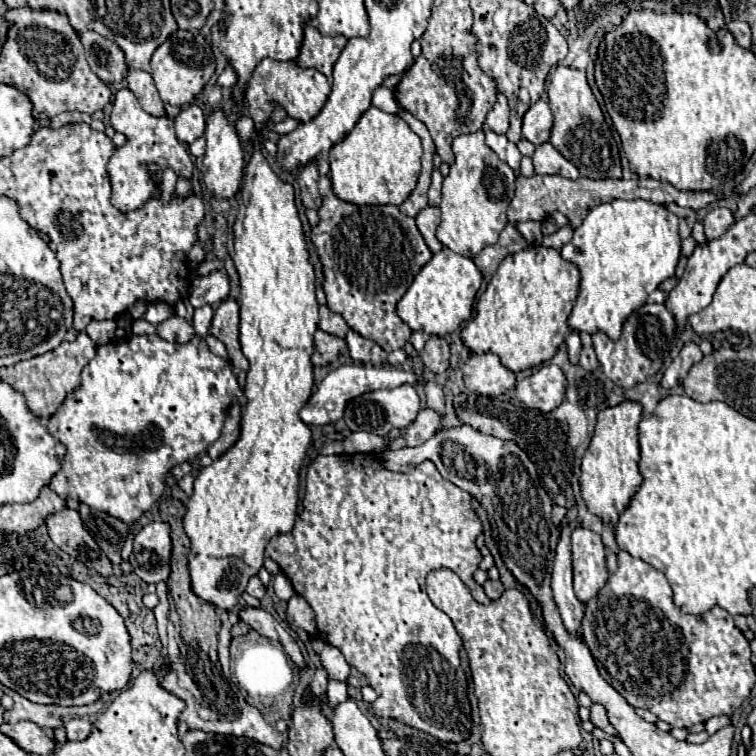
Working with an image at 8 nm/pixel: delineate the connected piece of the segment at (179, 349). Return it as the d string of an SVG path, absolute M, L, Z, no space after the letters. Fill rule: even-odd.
M151 333L131 335L121 343L109 341L107 345L99 345L97 355L83 367L81 385L65 397L47 423L49 435L67 449L59 473L53 475L47 487L63 499L75 499L93 511L109 513L131 525L159 501L169 471L207 451L219 439L227 409L231 405L243 407L245 403L231 367L225 367L225 359L213 355L199 335L193 335L187 343L165 341L157 333Z

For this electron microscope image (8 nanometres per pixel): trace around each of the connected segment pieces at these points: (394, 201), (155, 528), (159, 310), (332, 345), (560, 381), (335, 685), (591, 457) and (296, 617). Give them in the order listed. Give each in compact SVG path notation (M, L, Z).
M369 107L355 127L331 147L331 185L339 199L355 205L401 205L417 185L421 173L421 139L399 117Z
M151 521L133 539L133 553L129 563L133 573L145 583L159 583L169 577L171 565L171 537L169 525L163 521Z
M161 301L151 303L148 305L147 311L143 318L153 325L157 326L161 321L171 316L170 307Z
M317 329L315 331L315 351L311 355L311 363L313 365L329 365L331 361L335 361L339 357L339 353L343 349L345 349L343 339Z
M543 365L539 371L517 383L515 391L523 405L549 413L565 399L565 385L567 379L557 365Z
M329 679L329 687L327 687L327 703L329 703L329 707L333 709L335 705L339 705L345 699L347 699L347 683Z
M625 401L623 405L603 409L597 415L595 433L591 437L589 449L581 461L581 495L585 499L587 509L597 515L603 523L615 525L619 515L631 503L631 497L637 493L643 477L639 473L639 421L641 421L641 405L633 401Z
M293 595L289 599L289 609L287 609L286 615L291 624L305 629L307 633L315 633L317 631L314 613L301 595Z

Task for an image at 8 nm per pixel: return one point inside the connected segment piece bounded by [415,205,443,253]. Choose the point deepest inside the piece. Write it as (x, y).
(427, 219)

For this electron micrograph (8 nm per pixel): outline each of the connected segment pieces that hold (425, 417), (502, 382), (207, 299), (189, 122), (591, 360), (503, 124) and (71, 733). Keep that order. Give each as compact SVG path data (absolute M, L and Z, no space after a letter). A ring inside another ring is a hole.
M421 409L419 417L405 429L407 447L421 445L441 429L441 417L433 409Z
M473 353L463 365L463 381L469 391L485 397L499 397L509 389L515 389L515 373L501 365L493 353Z
M215 271L207 277L197 277L189 287L189 301L193 307L203 305L215 305L227 299L229 295L229 281L227 275L221 271Z
M197 103L183 107L175 117L175 133L181 143L193 143L205 133L205 115Z
M587 333L581 335L581 343L583 343L583 351L581 351L581 361L579 365L585 369L585 371L595 371L599 367L599 361L595 357L595 351L593 351L593 345L591 345L591 337Z
M501 93L497 95L495 107L487 115L487 125L495 133L505 133L509 129L509 105L507 105L505 95L501 95Z
M75 717L65 723L65 737L67 741L83 741L87 739L87 733L91 733L91 721Z

